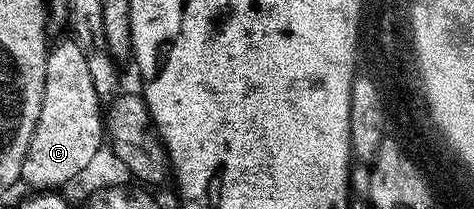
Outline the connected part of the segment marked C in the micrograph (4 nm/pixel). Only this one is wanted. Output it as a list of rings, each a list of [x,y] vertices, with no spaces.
[[[68,37],[48,48],[45,56],[45,88],[43,89],[43,105],[39,109],[39,121],[35,125],[35,133],[31,137],[31,145],[25,154],[20,182],[26,183],[29,189],[61,189],[64,183],[81,175],[97,159],[101,151],[101,143],[106,142],[103,122],[103,102],[96,95],[95,84],[91,79],[88,59],[84,49],[73,37]]]

